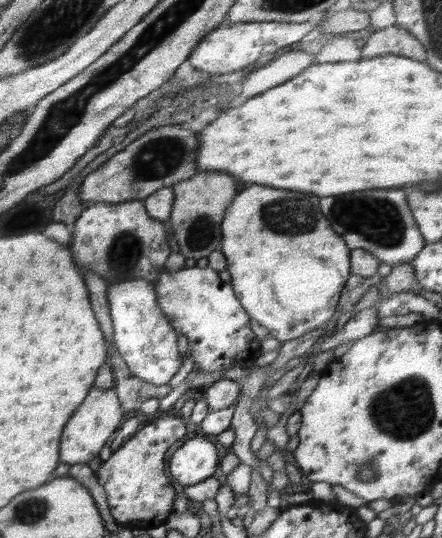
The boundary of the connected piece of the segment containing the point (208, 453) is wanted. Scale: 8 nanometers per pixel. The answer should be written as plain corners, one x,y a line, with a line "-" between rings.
197,434
184,442
179,450
174,450
169,459
169,470
175,481
185,486
191,486
205,481
215,474
219,464
215,444
207,440
207,436

